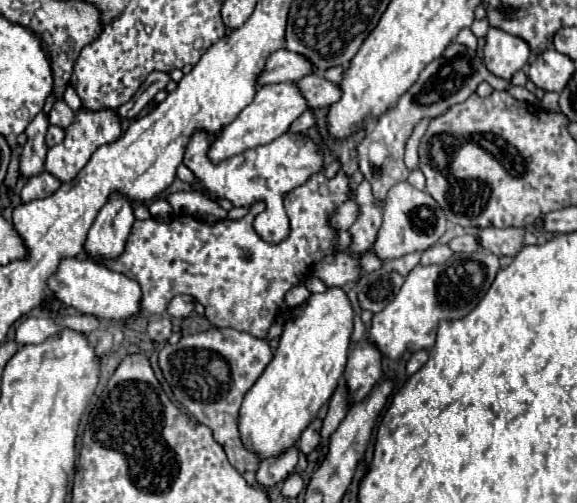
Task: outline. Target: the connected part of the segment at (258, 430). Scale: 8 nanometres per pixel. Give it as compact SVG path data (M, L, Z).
M331 287L325 293L311 295L309 301L305 301L301 315L295 317L295 321L287 321L283 335L279 339L279 347L271 359L271 363L265 367L263 375L257 379L257 383L247 391L243 405L239 409L239 433L245 449L255 453L261 461L269 457L279 457L285 453L285 449L293 447L301 433L307 429L307 425L317 417L319 409L331 399L337 381L343 375L345 363L347 363L347 351L349 351L349 339L353 331L353 309L343 289Z

